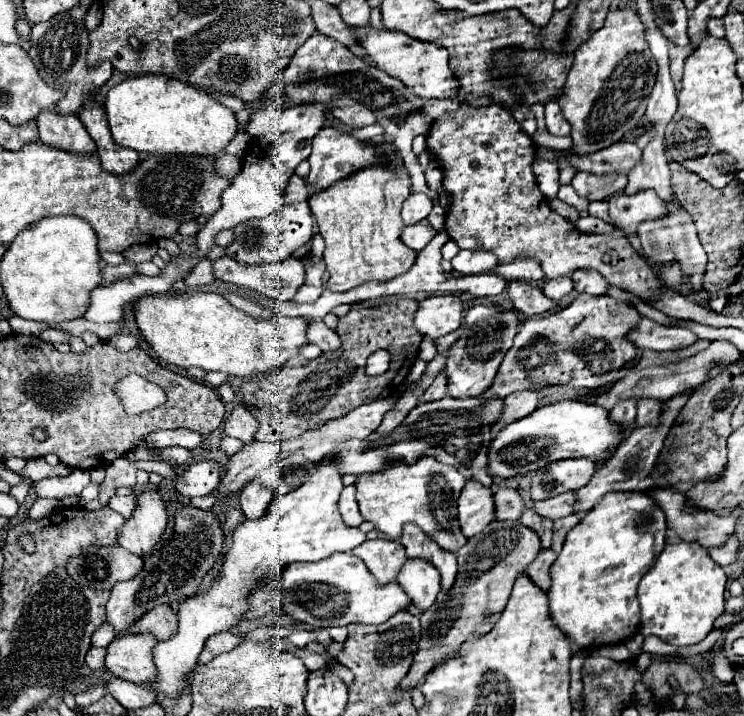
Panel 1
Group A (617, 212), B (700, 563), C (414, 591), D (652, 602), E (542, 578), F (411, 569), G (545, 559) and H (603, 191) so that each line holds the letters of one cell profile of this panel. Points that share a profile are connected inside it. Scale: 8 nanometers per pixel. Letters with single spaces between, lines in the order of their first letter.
A
B D
C F
E G
H

